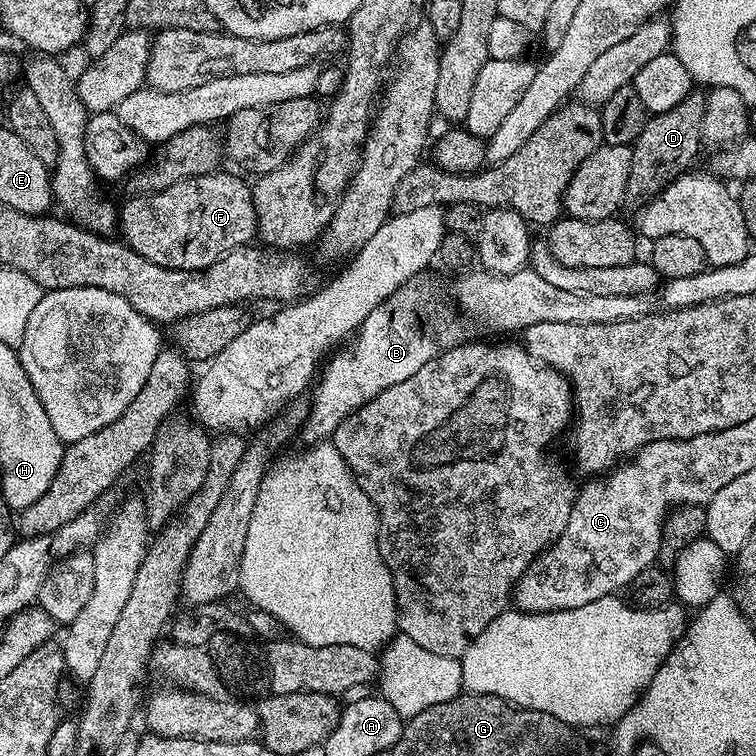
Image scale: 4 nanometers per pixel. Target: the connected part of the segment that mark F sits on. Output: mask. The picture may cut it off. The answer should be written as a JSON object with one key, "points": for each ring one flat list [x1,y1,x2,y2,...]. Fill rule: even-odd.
{"points":[[217,170,205,176,179,180,174,182,174,186,166,186,166,190,161,192,133,195,133,200,126,201,124,208,122,204,118,212,118,232,123,243,142,254,142,258,150,258,150,262,158,266,191,272,209,268,228,252,251,245,257,235,258,225,249,181,239,180,238,177,224,171]]}

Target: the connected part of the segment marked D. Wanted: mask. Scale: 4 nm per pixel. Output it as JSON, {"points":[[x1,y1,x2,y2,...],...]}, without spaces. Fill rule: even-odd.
{"points":[[693,90,674,110,666,110,649,115,642,134,636,143,631,145,632,165,628,179,627,195,639,202,647,202,660,195,669,180,689,171,696,160,696,155,702,149,700,127,706,114,705,93]]}

